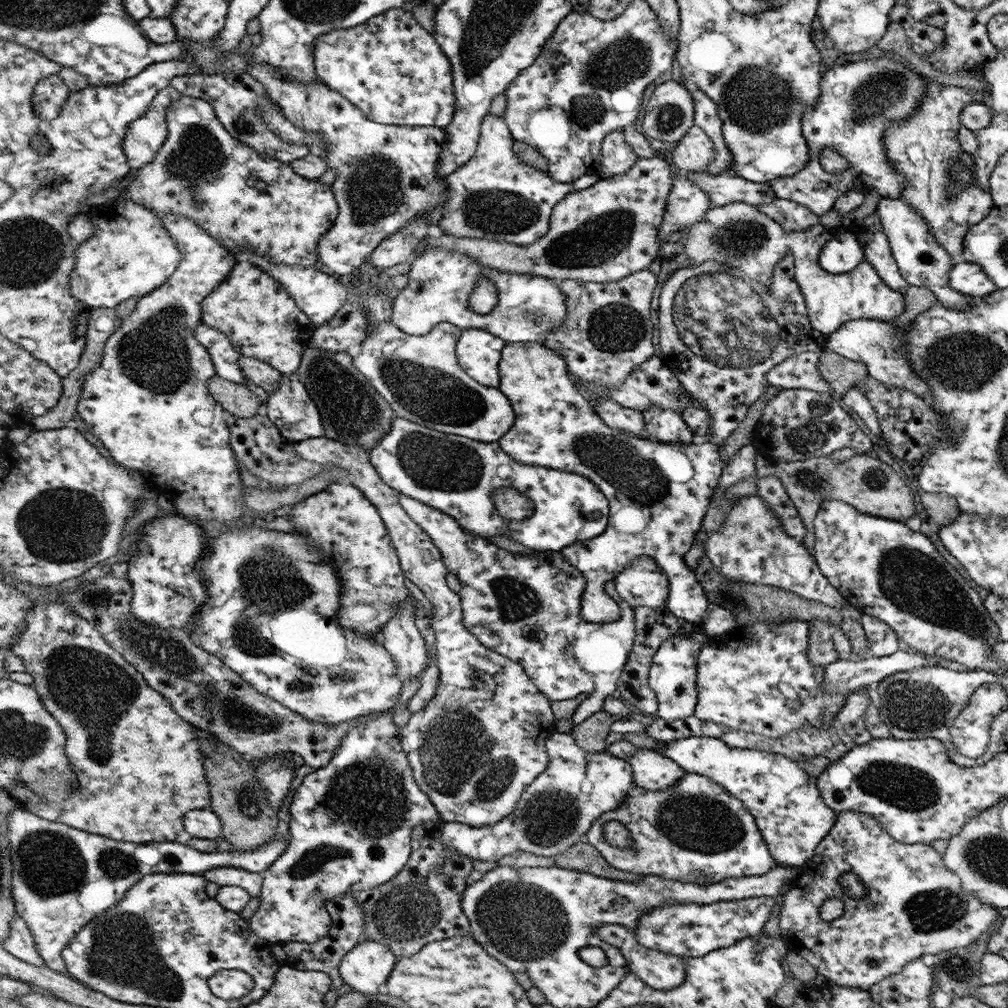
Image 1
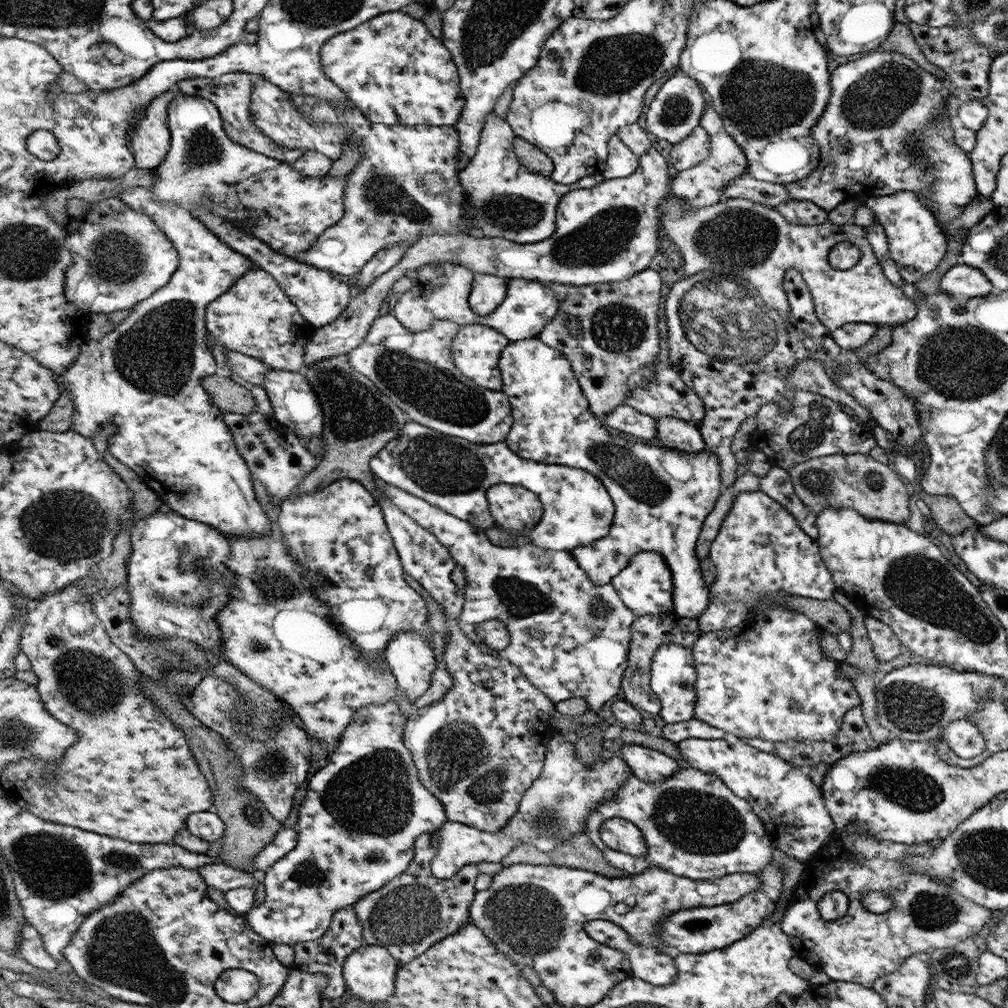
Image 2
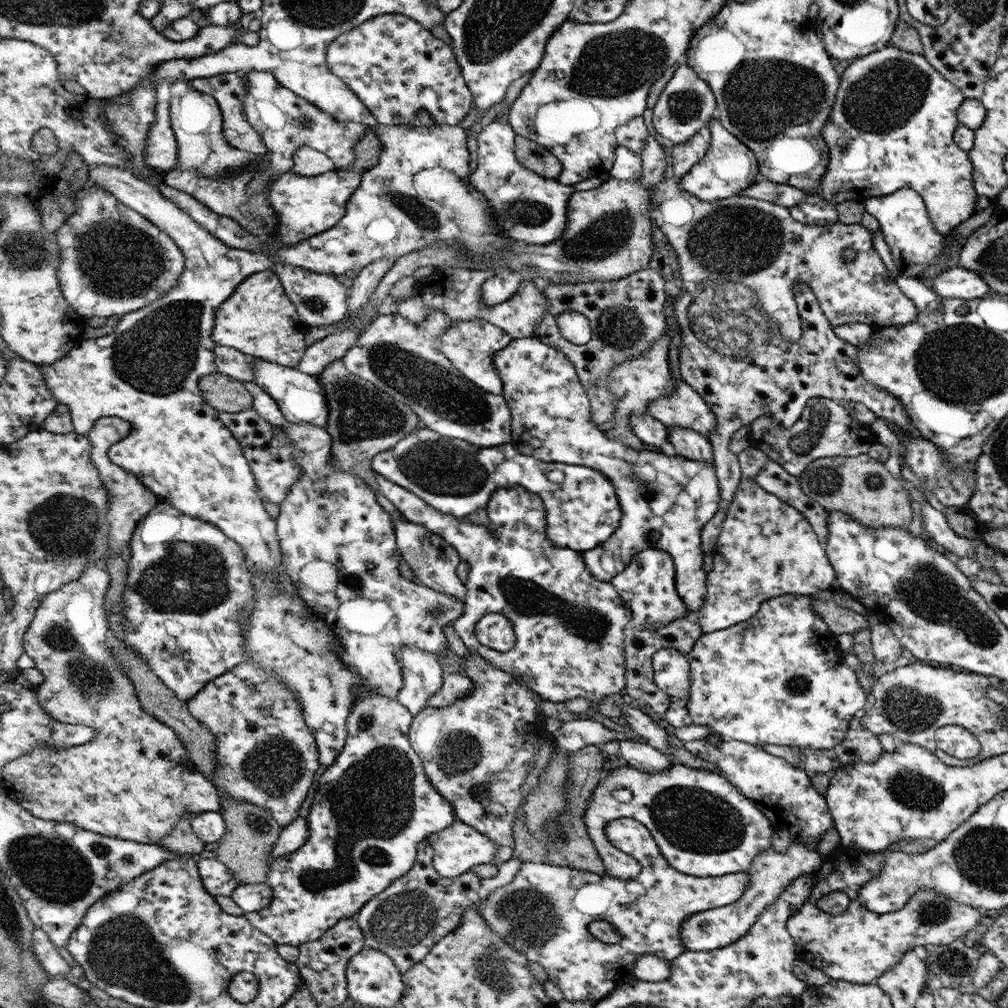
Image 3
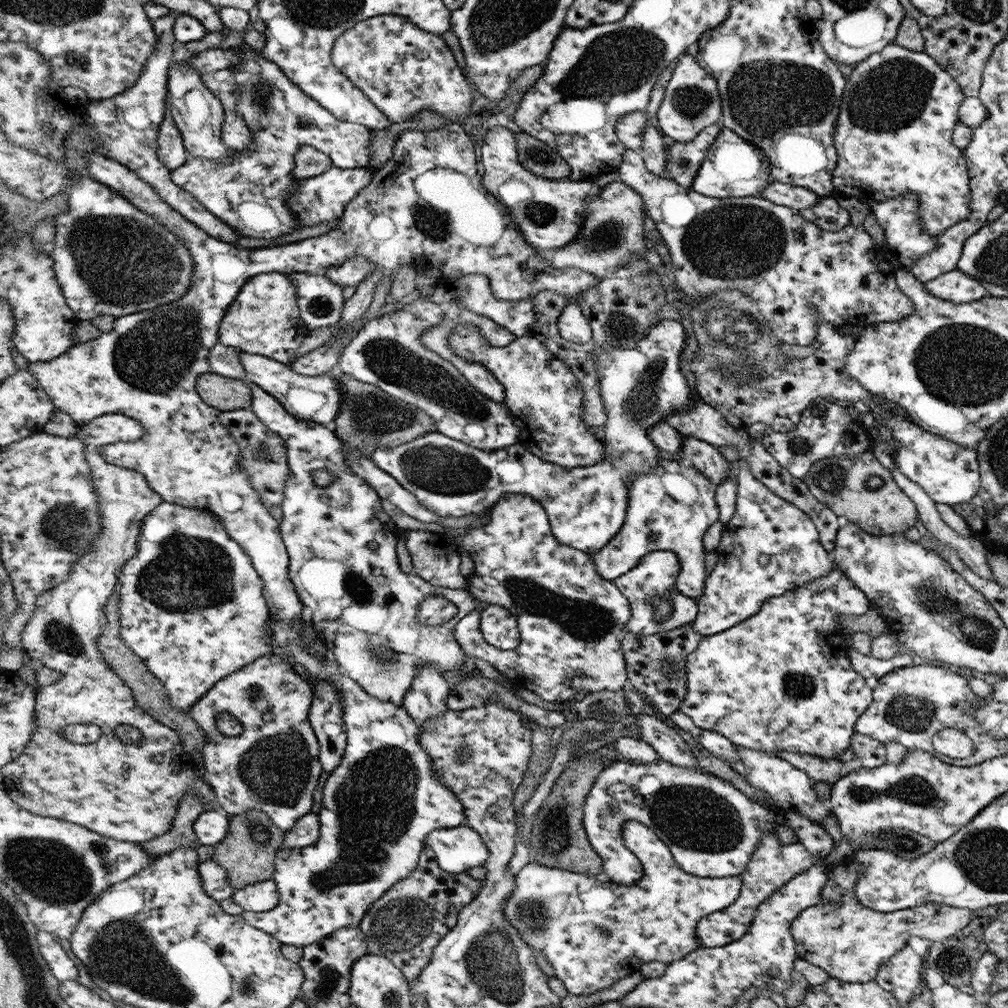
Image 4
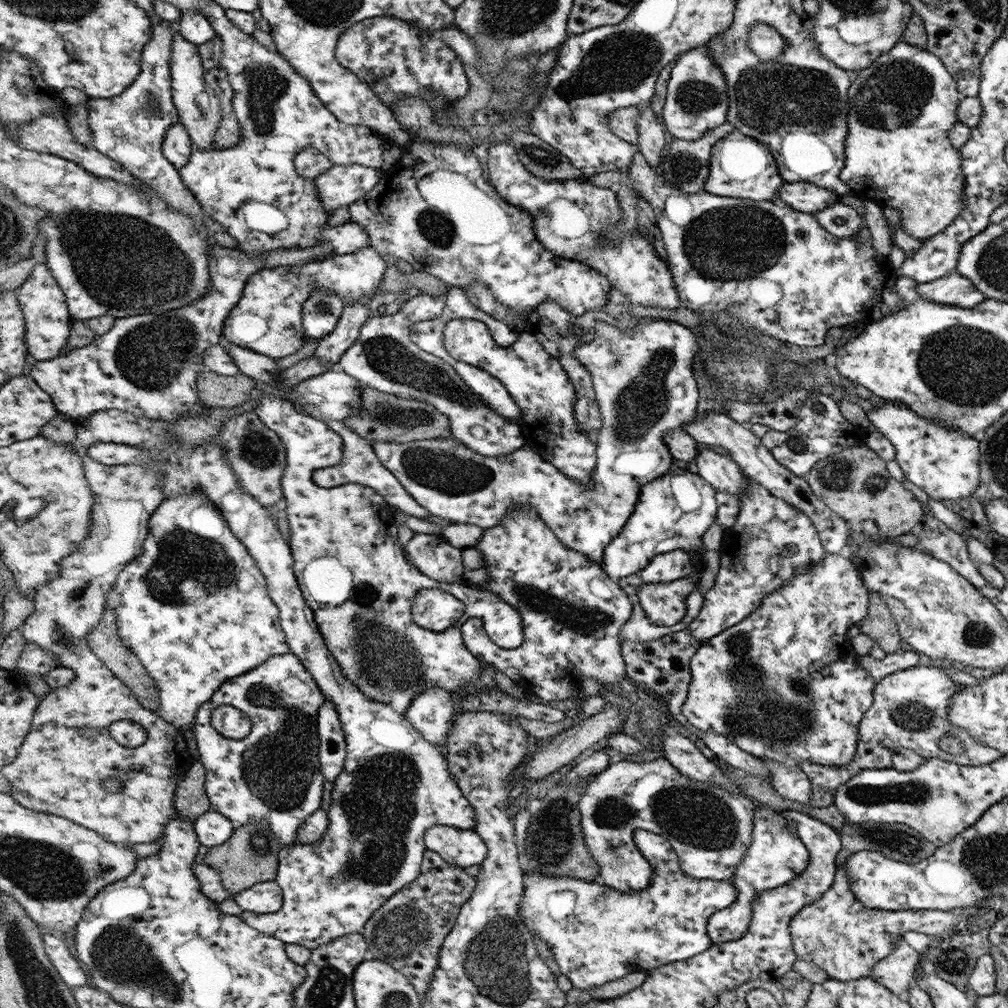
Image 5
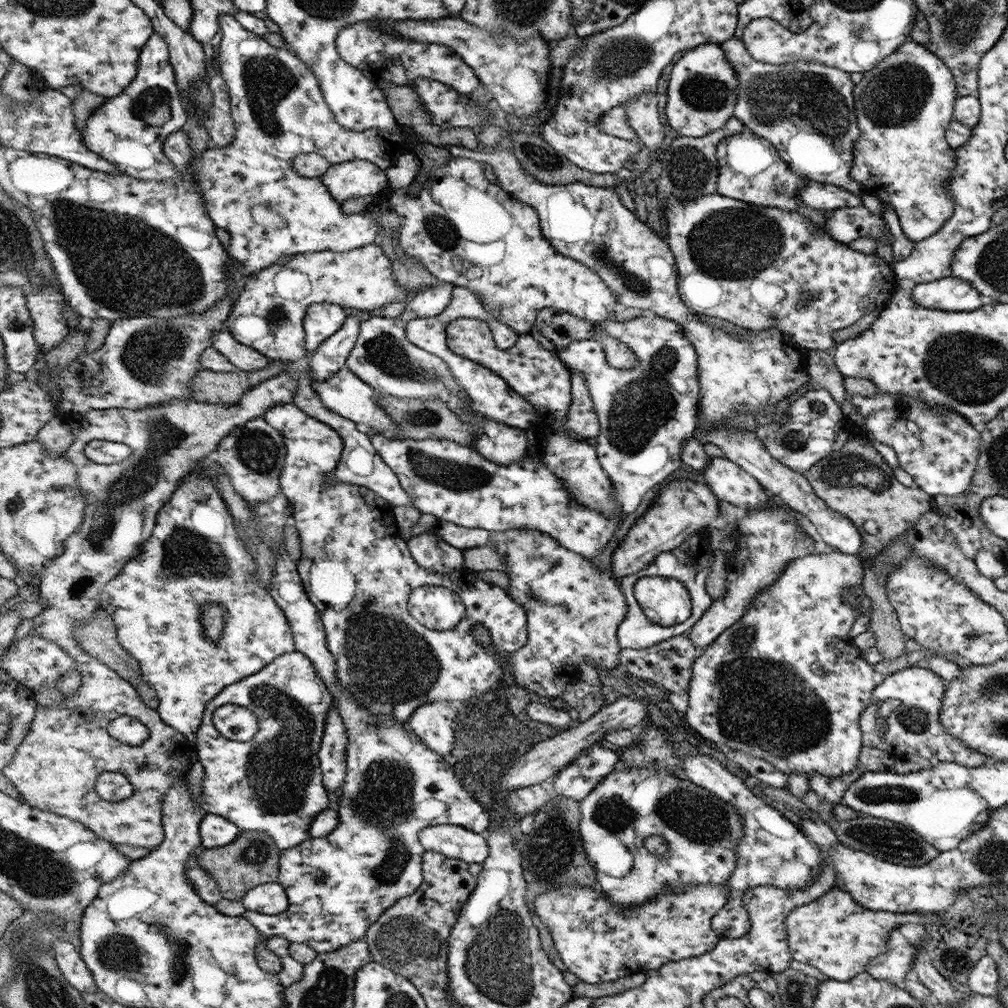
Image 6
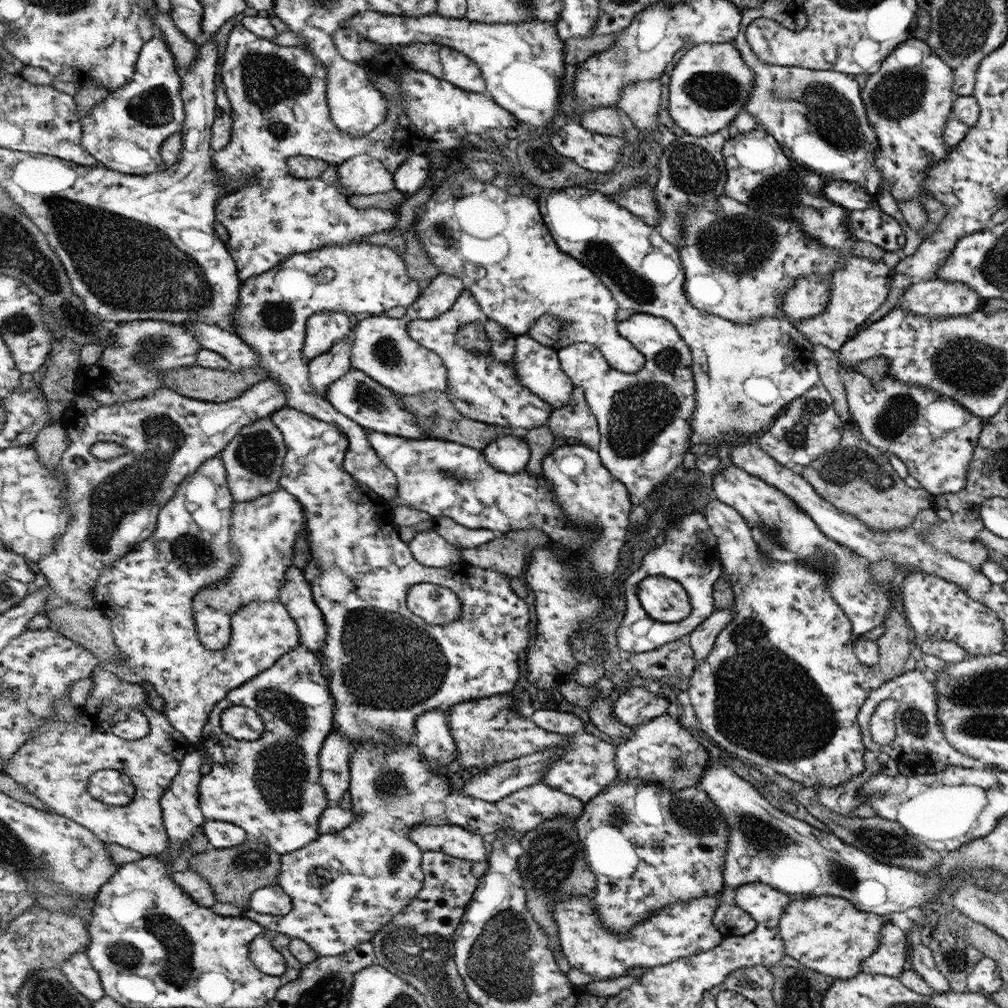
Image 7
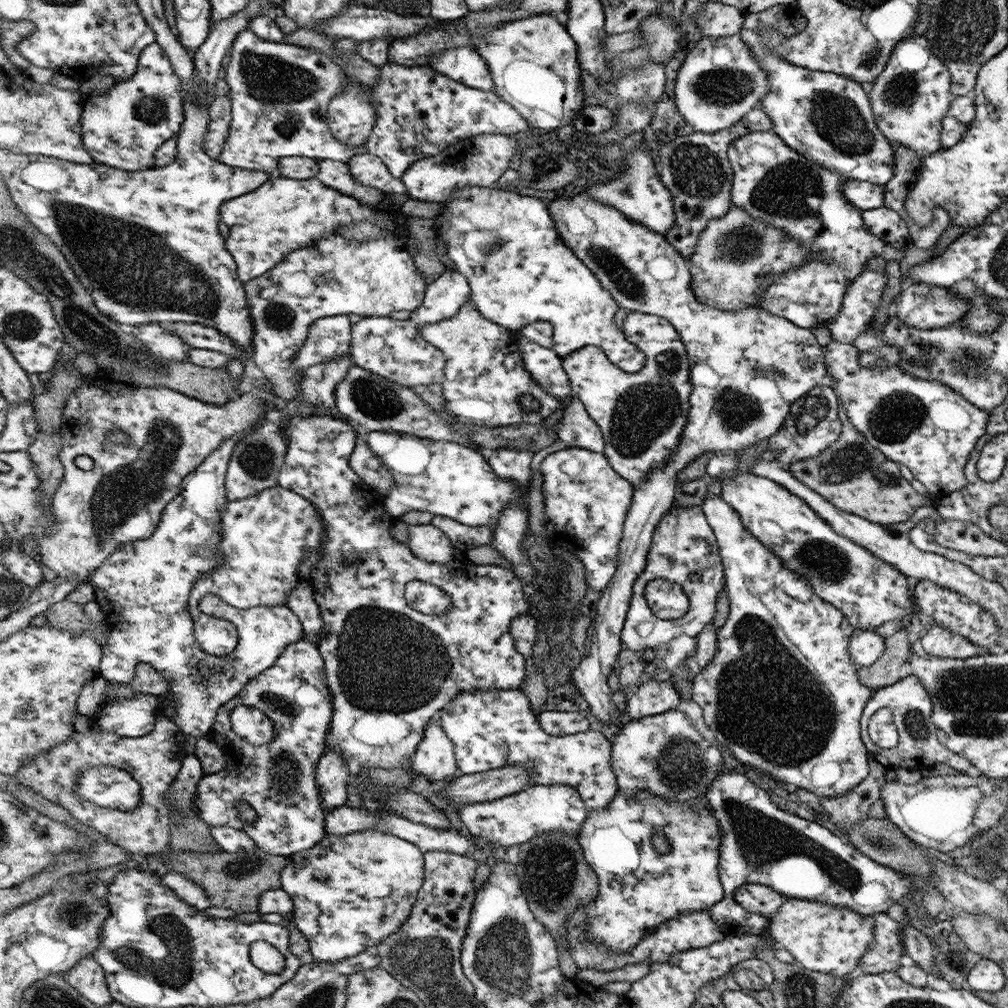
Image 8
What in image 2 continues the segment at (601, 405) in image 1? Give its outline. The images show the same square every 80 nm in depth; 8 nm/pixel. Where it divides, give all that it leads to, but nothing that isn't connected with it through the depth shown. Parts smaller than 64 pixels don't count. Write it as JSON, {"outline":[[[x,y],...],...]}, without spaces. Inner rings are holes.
{"outline":[[[627,405],[614,408],[604,421],[612,431],[625,433],[635,440],[652,442],[657,435],[655,419]]]}

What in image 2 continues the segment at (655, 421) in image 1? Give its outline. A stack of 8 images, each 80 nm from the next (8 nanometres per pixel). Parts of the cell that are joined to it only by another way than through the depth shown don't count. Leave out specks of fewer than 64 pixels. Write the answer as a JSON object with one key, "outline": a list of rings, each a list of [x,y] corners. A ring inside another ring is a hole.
{"outline":[[[662,416],[656,421],[657,435],[652,444],[667,445],[668,449],[695,453],[706,448],[702,433],[698,427],[685,420]]]}

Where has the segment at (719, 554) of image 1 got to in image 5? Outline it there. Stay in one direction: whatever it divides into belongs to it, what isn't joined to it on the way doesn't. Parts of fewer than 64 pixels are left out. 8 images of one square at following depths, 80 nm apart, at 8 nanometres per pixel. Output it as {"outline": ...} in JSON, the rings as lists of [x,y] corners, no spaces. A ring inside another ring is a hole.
{"outline":[[[750,479],[746,496],[739,503],[740,512],[736,520],[725,525],[725,537],[720,550],[720,568],[714,586],[704,593],[704,607],[698,618],[686,628],[701,643],[742,622],[759,608],[765,596],[776,592],[793,576],[798,576],[809,568],[809,564],[816,564],[828,554],[823,549],[822,538],[811,517],[780,497],[772,496],[759,481]]]}

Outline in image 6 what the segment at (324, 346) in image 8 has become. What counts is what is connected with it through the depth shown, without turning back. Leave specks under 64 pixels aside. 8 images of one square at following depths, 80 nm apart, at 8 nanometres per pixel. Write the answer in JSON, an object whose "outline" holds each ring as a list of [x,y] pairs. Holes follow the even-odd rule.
{"outline":[[[313,304],[308,309],[305,323],[307,352],[312,355],[330,336],[342,330],[346,320],[346,312],[338,304]]]}

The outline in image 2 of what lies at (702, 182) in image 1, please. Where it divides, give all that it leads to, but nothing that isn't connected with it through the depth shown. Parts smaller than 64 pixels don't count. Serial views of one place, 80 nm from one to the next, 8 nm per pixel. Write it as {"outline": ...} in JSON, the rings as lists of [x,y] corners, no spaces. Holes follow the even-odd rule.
{"outline":[[[747,172],[731,180],[723,188],[723,194],[728,199],[741,198],[770,207],[777,207],[791,199],[785,186],[756,180]]]}

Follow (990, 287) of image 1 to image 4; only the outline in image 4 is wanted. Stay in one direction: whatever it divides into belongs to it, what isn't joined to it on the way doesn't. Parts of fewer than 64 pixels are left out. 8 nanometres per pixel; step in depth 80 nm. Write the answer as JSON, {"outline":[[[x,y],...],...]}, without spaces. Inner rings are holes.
{"outline":[[[952,270],[939,279],[924,284],[932,296],[954,304],[970,304],[988,297],[987,290],[980,281],[974,280],[968,273]]]}

